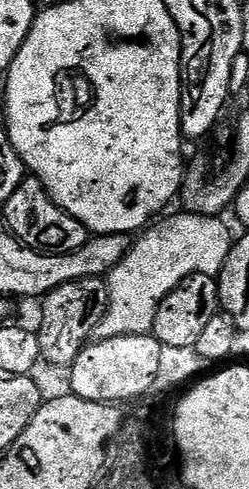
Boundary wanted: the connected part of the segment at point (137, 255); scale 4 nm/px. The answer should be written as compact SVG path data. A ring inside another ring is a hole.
M178 211L175 217L165 217L154 223L159 225L151 224L141 234L143 237L131 244L120 263L108 274L110 302L106 305L106 314L94 329L97 340L150 333L158 303L184 278L193 273L217 278L224 267L224 259L230 254L232 236L221 216L205 217L199 213Z

